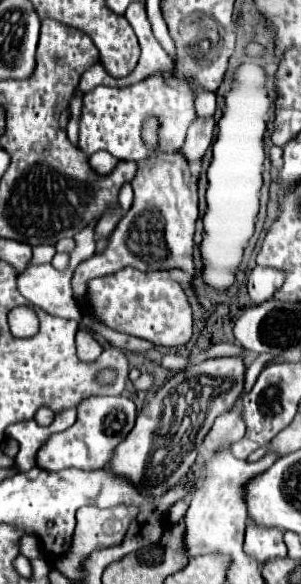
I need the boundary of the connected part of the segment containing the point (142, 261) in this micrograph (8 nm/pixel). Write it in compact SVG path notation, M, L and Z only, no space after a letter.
M147 118L143 122L143 142L147 142L149 156L137 162L137 174L133 178L135 200L125 218L119 220L113 234L107 240L107 246L101 252L95 252L91 258L83 260L71 278L73 296L83 300L85 284L91 278L117 272L125 266L147 270L171 270L181 268L195 274L193 266L193 234L195 222L199 218L197 208L197 184L191 180L191 168L183 158L181 150L161 152L159 150L159 120Z

